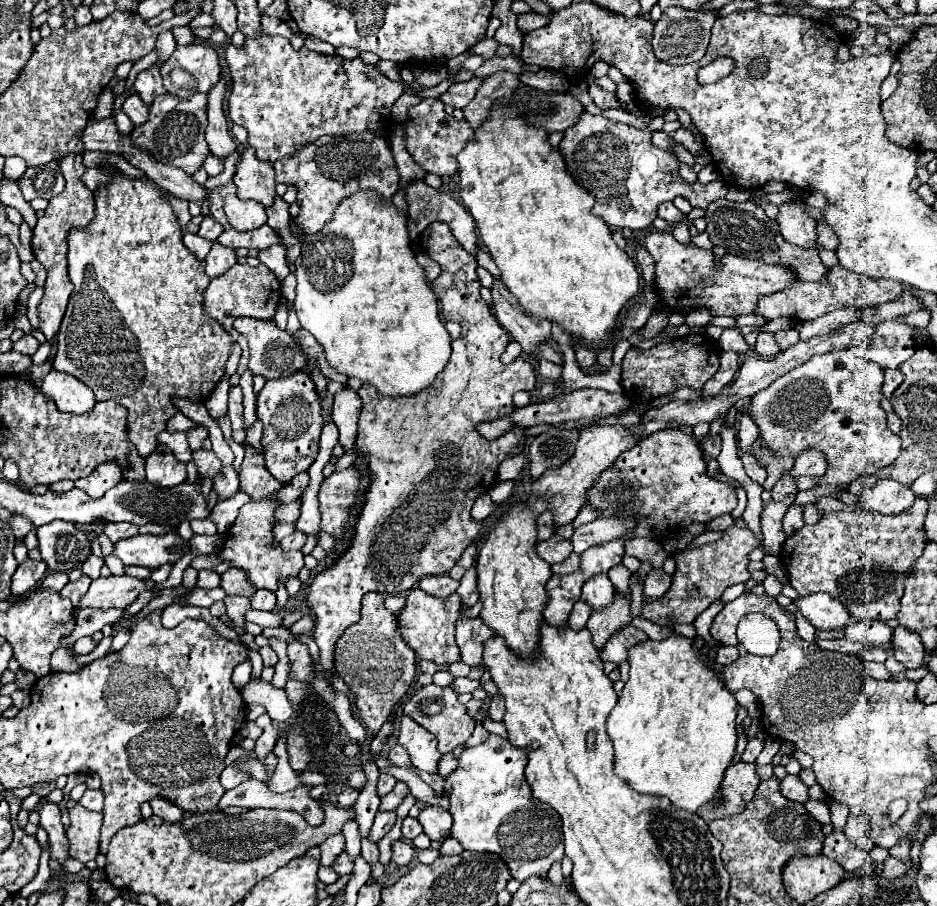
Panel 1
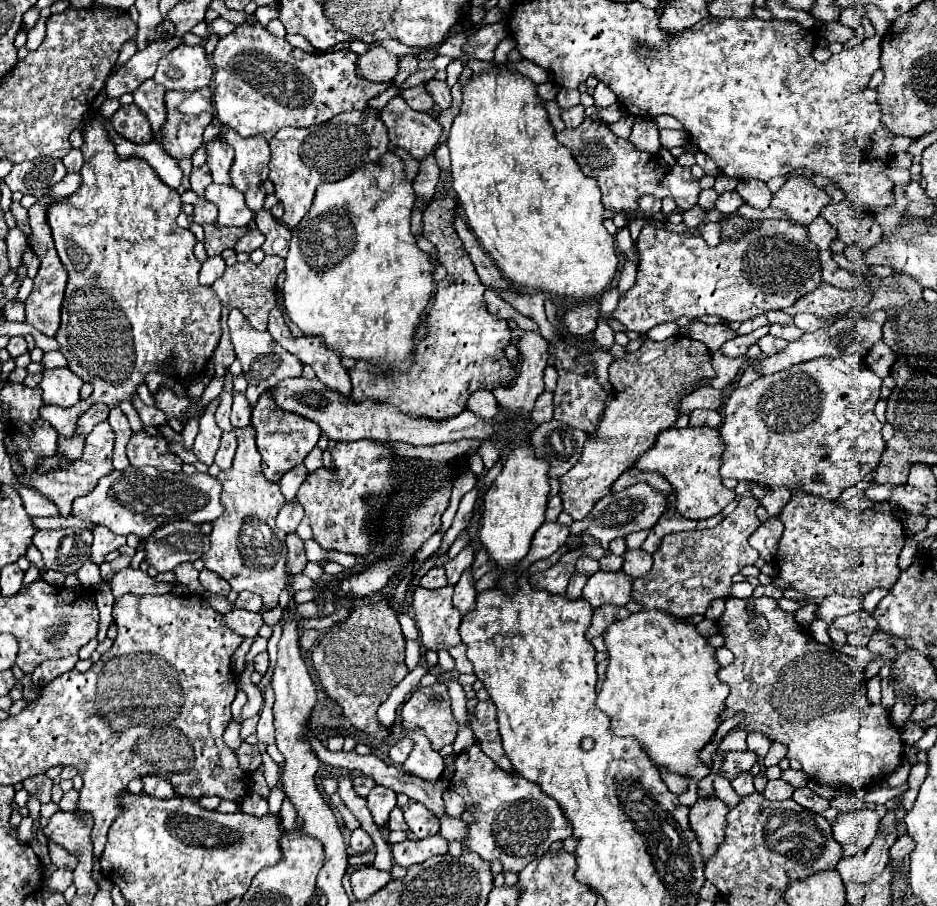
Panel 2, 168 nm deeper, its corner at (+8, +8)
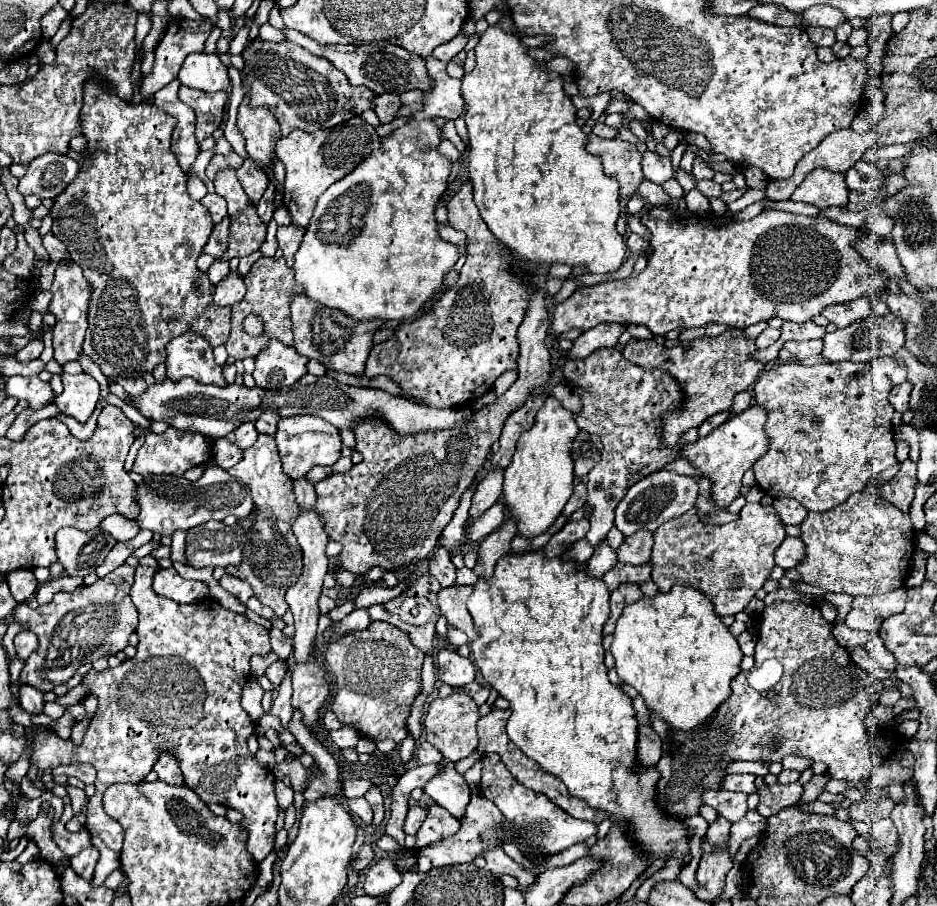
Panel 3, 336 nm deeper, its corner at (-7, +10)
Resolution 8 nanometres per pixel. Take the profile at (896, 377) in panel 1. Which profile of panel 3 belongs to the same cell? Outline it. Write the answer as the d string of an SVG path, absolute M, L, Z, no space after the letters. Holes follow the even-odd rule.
M905 382L901 386L895 386L891 392L889 392L889 402L895 406L897 412L907 412L909 410L909 394L911 394L911 384Z

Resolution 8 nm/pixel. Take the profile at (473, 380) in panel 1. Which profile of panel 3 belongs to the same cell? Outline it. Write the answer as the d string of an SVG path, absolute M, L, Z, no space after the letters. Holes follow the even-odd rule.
M467 182L449 202L449 226L455 230L461 230L467 234L467 262L461 268L461 276L453 288L447 288L443 296L431 306L427 314L413 320L411 324L401 324L393 338L375 344L369 358L365 376L377 378L387 376L395 384L399 384L403 396L421 400L425 406L431 408L453 408L453 406L469 406L477 398L481 398L487 390L491 390L493 382L505 372L505 370L517 370L517 358L519 358L519 344L517 344L517 328L523 320L525 308L527 308L527 296L529 290L523 288L519 282L519 276L513 272L507 272L509 266L515 266L517 262L511 258L509 250L503 248L491 232L487 232L487 226L483 224L479 210L473 202L473 188L471 182Z

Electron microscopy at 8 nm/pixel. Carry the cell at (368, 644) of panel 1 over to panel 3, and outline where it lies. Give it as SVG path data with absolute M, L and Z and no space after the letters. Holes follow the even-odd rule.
M371 622L363 632L349 632L331 640L325 660L337 684L331 706L335 716L373 740L393 740L399 744L405 738L405 720L419 690L423 652L407 640L403 630L391 624ZM363 652L369 652L369 656Z

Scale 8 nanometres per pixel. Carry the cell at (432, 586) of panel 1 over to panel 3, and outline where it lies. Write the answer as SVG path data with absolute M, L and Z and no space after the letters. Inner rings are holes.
M440 547L435 552L435 558L429 562L429 572L439 580L439 584L443 588L449 588L449 586L455 584L457 568L453 566L451 556L449 556L449 552L444 547Z

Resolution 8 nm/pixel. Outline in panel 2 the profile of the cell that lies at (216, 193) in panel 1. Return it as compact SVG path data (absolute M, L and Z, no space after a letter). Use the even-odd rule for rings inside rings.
M204 164L200 168L192 168L190 172L190 184L192 184L192 190L202 198L204 196L204 190L208 184L212 184L212 176L210 176L210 168Z

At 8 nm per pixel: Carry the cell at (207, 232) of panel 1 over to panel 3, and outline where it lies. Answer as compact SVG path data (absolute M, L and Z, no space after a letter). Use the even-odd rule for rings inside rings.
M207 194L205 198L201 198L201 202L209 208L211 218L213 218L215 224L221 222L227 216L227 204L225 204L225 200L219 194Z

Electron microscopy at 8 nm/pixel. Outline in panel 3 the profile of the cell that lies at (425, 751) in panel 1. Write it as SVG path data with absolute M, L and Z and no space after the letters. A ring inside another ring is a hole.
M449 760L437 762L439 772L425 784L425 792L445 810L449 810L457 820L463 818L465 806L469 804L469 786L461 774L457 774L455 764Z

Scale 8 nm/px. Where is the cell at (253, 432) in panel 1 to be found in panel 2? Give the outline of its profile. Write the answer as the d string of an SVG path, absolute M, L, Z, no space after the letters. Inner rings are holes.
M230 310L228 314L228 328L230 328L230 338L236 350L238 360L242 362L242 370L244 370L244 378L248 380L248 390L246 390L246 398L248 402L254 406L260 398L262 392L270 390L272 386L278 386L284 378L292 376L298 378L302 374L302 362L288 354L282 346L278 346L276 342L272 342L272 336L268 332L258 332L250 326L248 318L244 318L244 314L240 310Z

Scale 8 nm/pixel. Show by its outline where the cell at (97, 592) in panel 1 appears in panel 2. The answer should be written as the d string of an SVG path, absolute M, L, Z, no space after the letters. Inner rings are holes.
M124 568L120 570L112 582L112 592L114 596L118 598L120 594L168 594L172 592L172 582L158 582L154 578L148 576L148 572L142 572L142 570L134 570L134 568Z

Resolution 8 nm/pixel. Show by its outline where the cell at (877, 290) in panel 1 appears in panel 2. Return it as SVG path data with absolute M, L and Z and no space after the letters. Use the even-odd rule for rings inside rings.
M820 284L818 290L814 290L812 294L806 294L804 298L800 298L800 302L796 302L784 312L788 312L790 316L796 316L798 312L810 312L816 318L830 320L836 316L844 316L854 298L856 298L856 292L840 290L830 284Z

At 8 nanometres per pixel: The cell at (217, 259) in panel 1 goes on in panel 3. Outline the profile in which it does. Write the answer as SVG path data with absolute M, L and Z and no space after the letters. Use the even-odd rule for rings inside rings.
M229 272L225 280L221 280L217 286L215 286L215 304L223 306L233 306L235 302L239 302L241 298L245 296L245 284L243 284L243 278L237 272Z

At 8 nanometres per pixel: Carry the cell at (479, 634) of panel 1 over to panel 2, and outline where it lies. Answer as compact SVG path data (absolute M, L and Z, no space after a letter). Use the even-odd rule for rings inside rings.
M468 568L468 570L462 572L458 584L454 586L454 598L452 598L452 602L460 610L460 614L466 614L474 606L474 602L476 602L474 584L476 584L476 580L472 578L470 568Z

